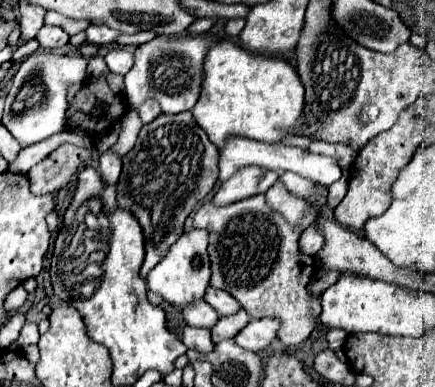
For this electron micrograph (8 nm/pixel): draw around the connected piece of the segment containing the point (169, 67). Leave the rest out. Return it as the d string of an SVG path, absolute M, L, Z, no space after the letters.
M181 34L181 36L157 36L135 48L135 64L125 74L125 98L129 104L139 108L147 100L155 100L163 114L179 114L191 110L201 94L201 84L205 78L203 62L211 50L213 40L205 34Z

